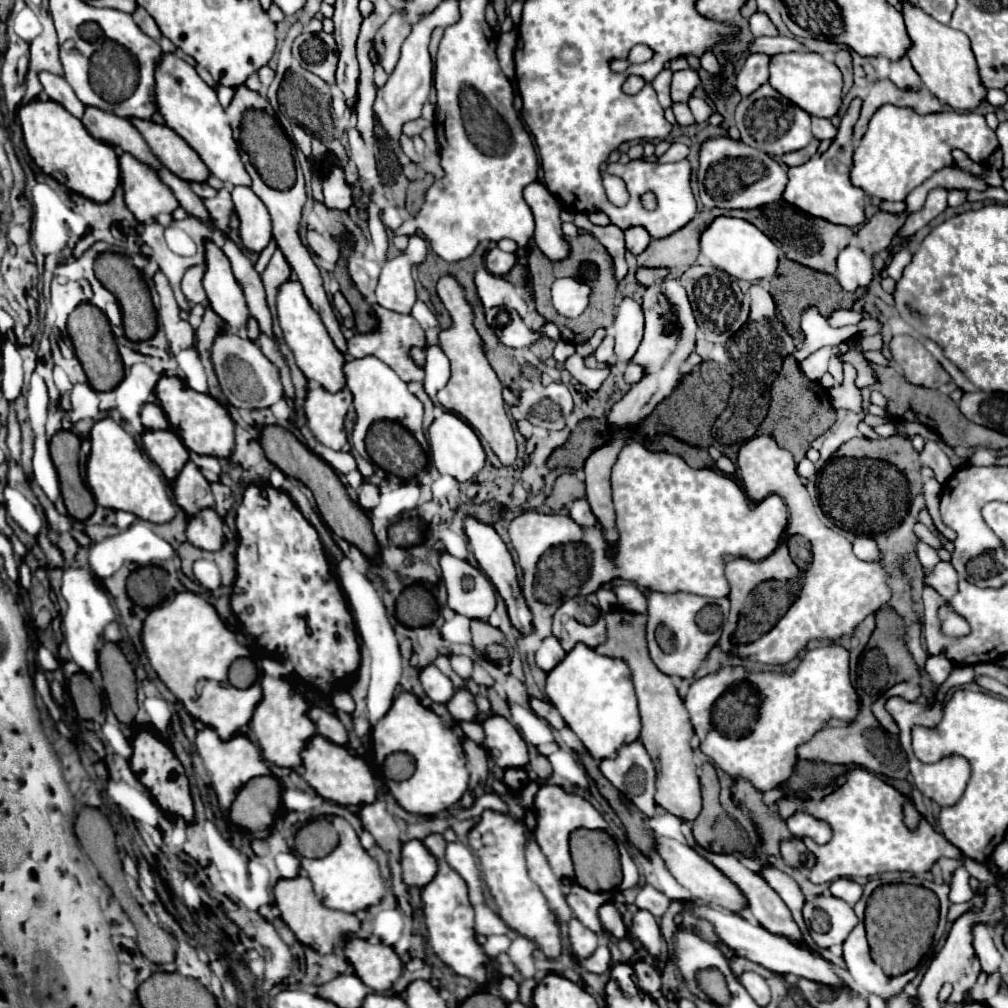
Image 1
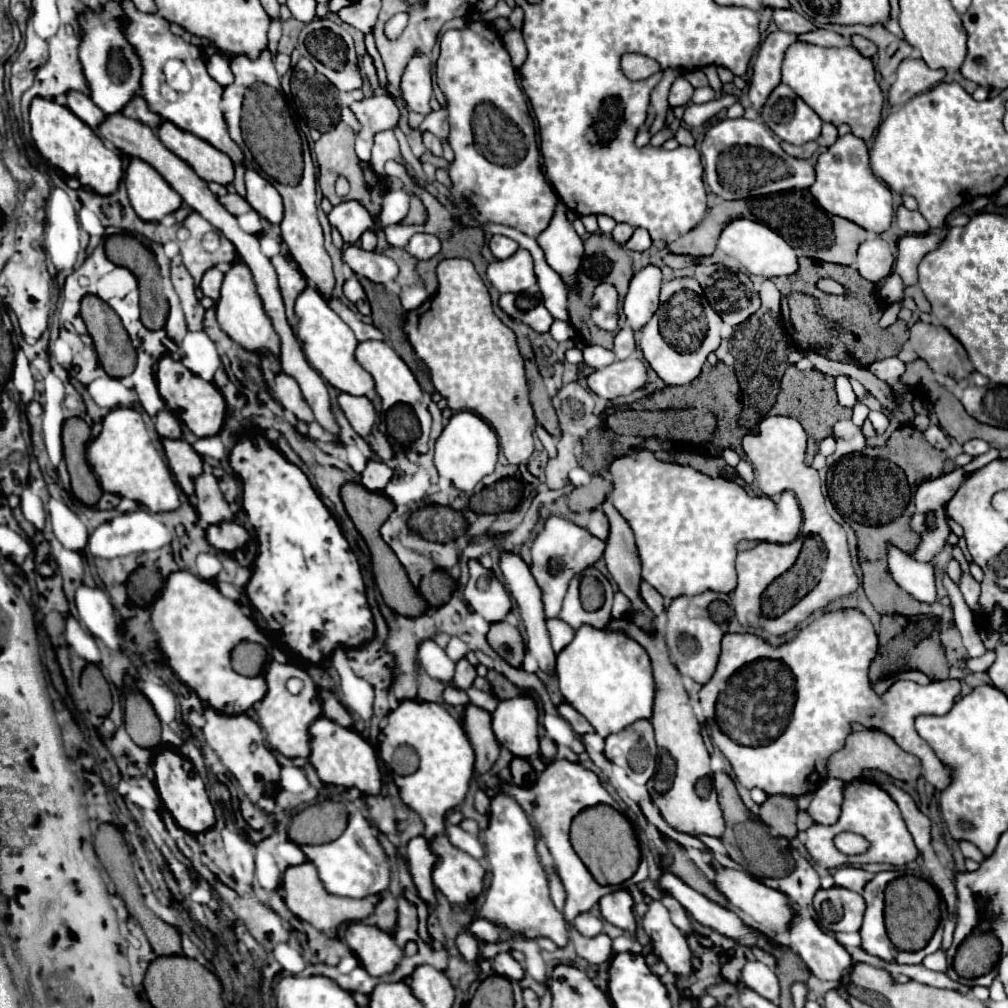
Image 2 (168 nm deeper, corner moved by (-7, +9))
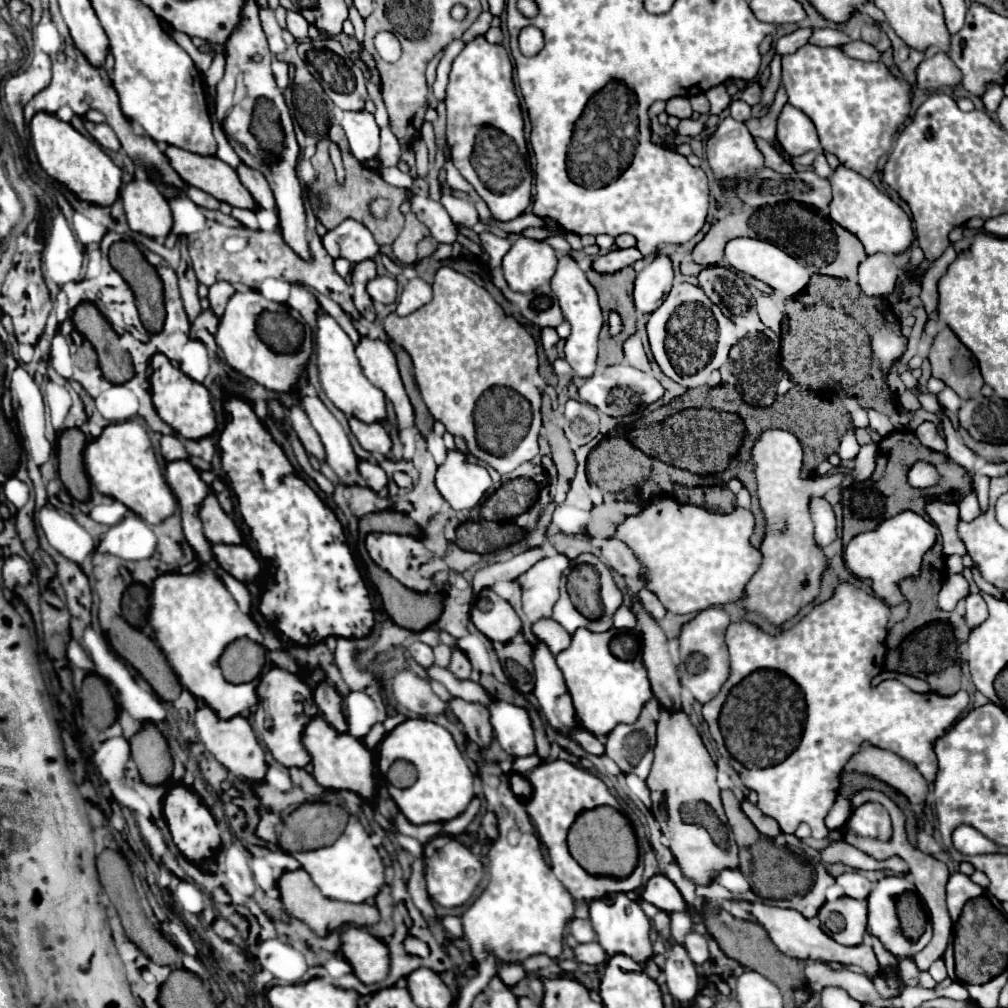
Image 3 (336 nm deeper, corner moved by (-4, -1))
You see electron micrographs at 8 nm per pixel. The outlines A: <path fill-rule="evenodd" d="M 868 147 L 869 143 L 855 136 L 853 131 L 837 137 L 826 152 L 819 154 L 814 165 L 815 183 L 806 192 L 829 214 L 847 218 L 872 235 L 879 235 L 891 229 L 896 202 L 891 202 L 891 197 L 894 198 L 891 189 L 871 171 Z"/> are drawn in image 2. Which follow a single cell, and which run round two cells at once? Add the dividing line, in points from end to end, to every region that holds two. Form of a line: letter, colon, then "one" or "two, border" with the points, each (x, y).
A: one

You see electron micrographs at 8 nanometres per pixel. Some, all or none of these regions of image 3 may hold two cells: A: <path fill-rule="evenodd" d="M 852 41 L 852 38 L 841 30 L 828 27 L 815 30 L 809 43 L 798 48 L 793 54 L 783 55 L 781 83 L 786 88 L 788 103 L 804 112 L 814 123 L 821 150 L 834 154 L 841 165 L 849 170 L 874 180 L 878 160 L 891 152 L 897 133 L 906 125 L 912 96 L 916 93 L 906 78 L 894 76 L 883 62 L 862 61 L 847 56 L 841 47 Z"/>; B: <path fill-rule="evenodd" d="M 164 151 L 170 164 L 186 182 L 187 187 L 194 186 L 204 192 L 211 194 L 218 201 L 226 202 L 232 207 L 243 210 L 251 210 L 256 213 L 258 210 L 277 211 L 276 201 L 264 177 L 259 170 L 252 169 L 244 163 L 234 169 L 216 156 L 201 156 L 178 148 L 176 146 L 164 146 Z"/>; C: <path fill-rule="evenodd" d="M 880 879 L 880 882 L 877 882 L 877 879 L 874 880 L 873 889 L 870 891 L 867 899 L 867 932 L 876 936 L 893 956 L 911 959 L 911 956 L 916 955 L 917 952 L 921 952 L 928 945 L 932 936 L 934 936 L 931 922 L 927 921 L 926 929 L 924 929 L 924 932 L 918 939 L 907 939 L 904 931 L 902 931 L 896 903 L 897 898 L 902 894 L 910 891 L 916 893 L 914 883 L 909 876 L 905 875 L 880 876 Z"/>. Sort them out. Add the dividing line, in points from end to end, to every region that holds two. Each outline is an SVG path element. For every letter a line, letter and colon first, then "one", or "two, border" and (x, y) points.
A: two, border (808, 43), (824, 46), (840, 47)
B: two, border (236, 169), (239, 181), (260, 208)
C: one

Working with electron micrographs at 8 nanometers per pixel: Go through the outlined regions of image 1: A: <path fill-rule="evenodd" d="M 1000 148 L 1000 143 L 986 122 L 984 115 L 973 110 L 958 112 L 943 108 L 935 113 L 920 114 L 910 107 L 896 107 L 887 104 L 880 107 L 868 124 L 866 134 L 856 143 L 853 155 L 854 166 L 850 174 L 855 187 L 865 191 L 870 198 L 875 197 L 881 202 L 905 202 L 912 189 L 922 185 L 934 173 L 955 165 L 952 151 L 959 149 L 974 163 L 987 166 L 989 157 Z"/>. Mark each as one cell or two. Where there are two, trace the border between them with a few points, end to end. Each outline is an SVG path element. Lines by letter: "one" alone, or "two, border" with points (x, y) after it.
A: one

